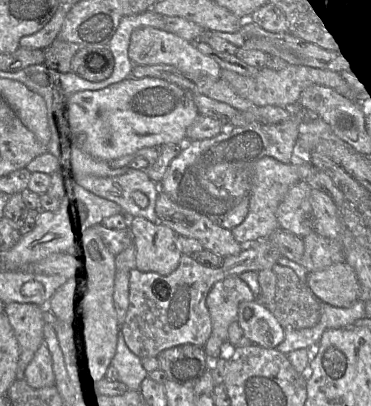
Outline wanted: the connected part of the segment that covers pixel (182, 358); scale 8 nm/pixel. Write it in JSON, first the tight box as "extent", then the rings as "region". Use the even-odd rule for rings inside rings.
{"extent":[157,344,210,388],"region":[[[185,344],[164,350],[157,358],[161,370],[167,374],[169,380],[189,388],[194,388],[206,370],[210,369],[210,359],[207,357],[204,348],[193,344]]]}

